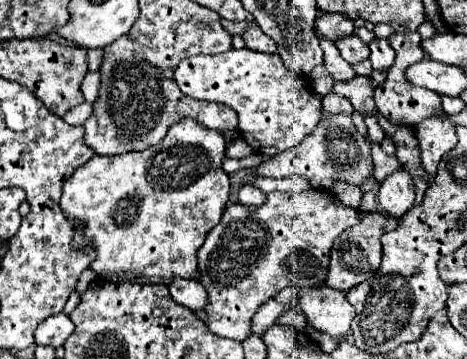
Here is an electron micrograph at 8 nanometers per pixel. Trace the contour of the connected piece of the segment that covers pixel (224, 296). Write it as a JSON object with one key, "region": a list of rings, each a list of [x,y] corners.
{"region":[[[274,191],[266,197],[262,207],[246,207],[242,203],[230,205],[220,223],[208,233],[204,245],[198,249],[198,281],[208,291],[208,303],[204,307],[208,319],[208,329],[218,337],[228,337],[234,341],[244,341],[250,335],[250,319],[256,309],[272,299],[278,291],[296,283],[296,289],[310,289],[324,283],[328,273],[328,257],[332,241],[356,225],[358,213],[342,205],[334,193],[328,191]]]}

